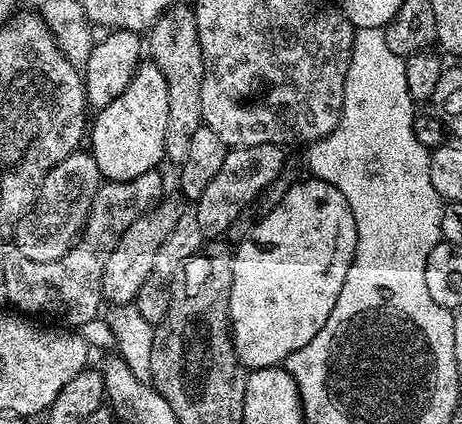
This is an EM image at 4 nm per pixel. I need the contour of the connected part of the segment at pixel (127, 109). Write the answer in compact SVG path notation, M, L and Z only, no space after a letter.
M141 62L125 91L95 115L96 120L90 123L90 150L105 180L128 181L161 166L166 121L170 121L170 93L166 93L166 77L162 77L162 69L156 63Z

